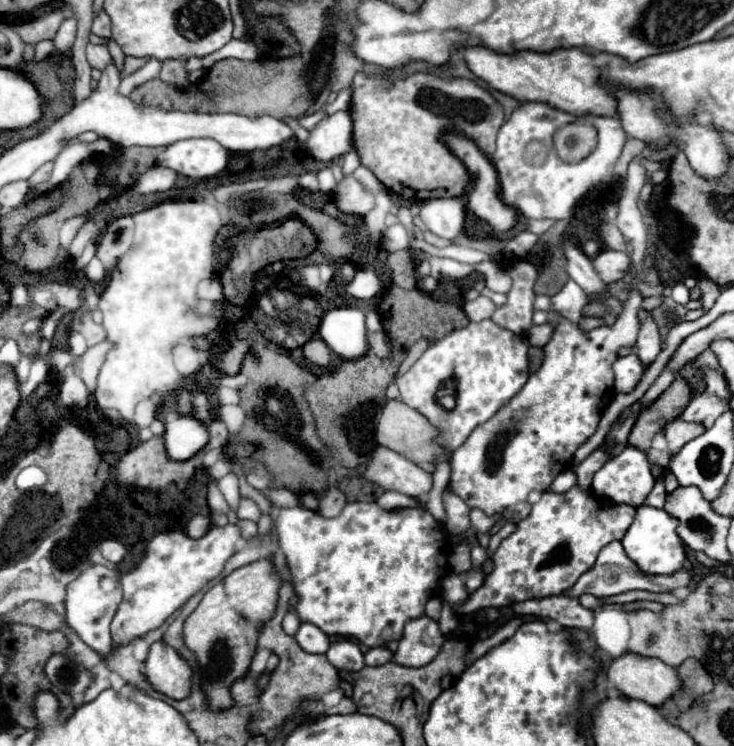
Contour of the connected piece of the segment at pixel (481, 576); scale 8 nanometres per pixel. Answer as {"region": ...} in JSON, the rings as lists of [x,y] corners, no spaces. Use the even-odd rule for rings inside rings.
{"region":[[[483,568],[472,569],[465,574],[465,584],[468,589],[469,594],[472,594],[476,589],[478,589],[485,579],[485,573]]]}

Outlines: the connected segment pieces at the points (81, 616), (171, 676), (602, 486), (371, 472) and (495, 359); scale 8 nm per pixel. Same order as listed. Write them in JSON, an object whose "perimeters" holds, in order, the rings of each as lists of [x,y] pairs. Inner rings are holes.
{"perimeters":[[[[94,565],[86,569],[76,581],[68,585],[68,595],[66,595],[66,623],[70,629],[76,631],[76,635],[90,645],[94,651],[100,655],[110,655],[114,649],[112,637],[110,637],[110,623],[120,607],[122,591],[120,591],[120,573],[112,567],[106,565]]],[[[156,641],[150,647],[144,669],[146,669],[148,683],[156,691],[172,699],[186,699],[190,695],[192,667],[164,641]]],[[[626,447],[618,457],[610,459],[592,481],[592,491],[612,503],[640,507],[654,487],[650,463],[646,455],[634,447]]],[[[386,447],[374,449],[364,475],[384,491],[398,491],[410,497],[420,497],[432,489],[432,473]]],[[[484,319],[480,323],[468,323],[464,329],[452,331],[450,335],[446,335],[444,339],[440,339],[432,347],[428,347],[404,375],[396,377],[402,401],[408,407],[420,411],[434,427],[438,427],[440,429],[438,443],[442,447],[454,451],[456,447],[460,447],[466,441],[466,437],[470,435],[470,431],[476,425],[488,421],[498,411],[498,407],[502,407],[510,397],[514,397],[522,389],[522,385],[528,379],[528,347],[530,347],[530,343],[526,337],[514,335],[512,331],[492,323],[492,319]],[[444,395],[454,397],[454,401],[456,401],[454,409],[442,407],[440,399]]]]}

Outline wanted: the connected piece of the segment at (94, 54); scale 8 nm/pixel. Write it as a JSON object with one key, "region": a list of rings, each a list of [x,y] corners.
{"region":[[[88,43],[86,57],[88,57],[90,67],[100,69],[100,71],[104,71],[104,67],[108,67],[108,63],[114,63],[108,47],[104,47],[104,45],[92,45],[92,43]]]}

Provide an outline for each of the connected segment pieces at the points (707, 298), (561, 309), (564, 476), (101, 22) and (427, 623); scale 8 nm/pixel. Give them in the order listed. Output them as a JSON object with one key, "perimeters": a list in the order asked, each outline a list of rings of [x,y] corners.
{"perimeters":[[[[702,277],[702,279],[700,279],[700,287],[702,287],[702,307],[710,309],[710,307],[716,303],[718,287],[716,287],[708,277]]],[[[568,281],[560,293],[556,293],[552,297],[552,305],[554,305],[554,311],[568,317],[570,321],[574,323],[580,323],[584,319],[584,307],[588,305],[588,297],[586,293],[574,283],[574,281]]],[[[568,469],[566,471],[562,471],[562,473],[554,479],[549,491],[554,491],[555,493],[565,493],[576,484],[577,477],[575,473],[571,469]]],[[[104,11],[94,17],[91,31],[94,35],[102,38],[111,37],[111,20]]],[[[420,617],[406,623],[394,661],[406,667],[424,667],[440,653],[442,645],[444,633],[438,623],[430,617]]]]}

